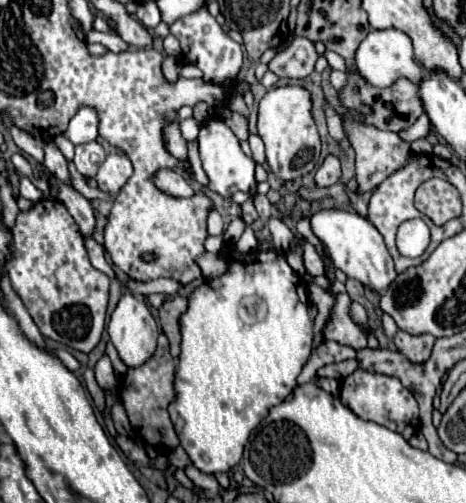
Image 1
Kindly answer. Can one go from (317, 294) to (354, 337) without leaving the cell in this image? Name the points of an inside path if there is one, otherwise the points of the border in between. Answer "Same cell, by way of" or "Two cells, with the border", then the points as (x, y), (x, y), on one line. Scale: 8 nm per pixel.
Two cells, with the border (325, 340), (324, 329), (326, 328), (326, 325), (328, 324), (330, 317), (332, 316), (333, 308), (336, 302), (336, 295)

